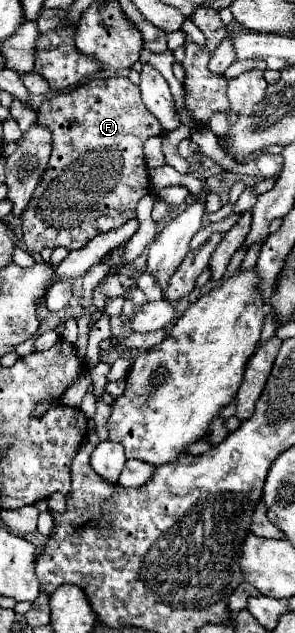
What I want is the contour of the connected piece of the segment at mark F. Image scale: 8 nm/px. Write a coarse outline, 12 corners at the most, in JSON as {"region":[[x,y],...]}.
{"region":[[126,77],[50,95],[22,241],[82,249],[150,193],[158,119]]}

